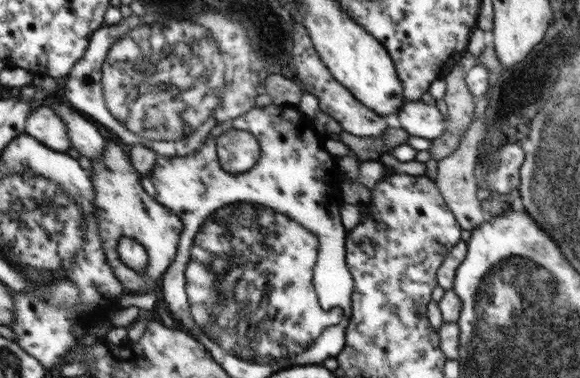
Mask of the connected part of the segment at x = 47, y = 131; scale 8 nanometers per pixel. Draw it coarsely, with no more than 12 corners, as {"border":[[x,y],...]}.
{"border":[[37,108],[25,133],[59,152],[73,147],[63,120]]}

